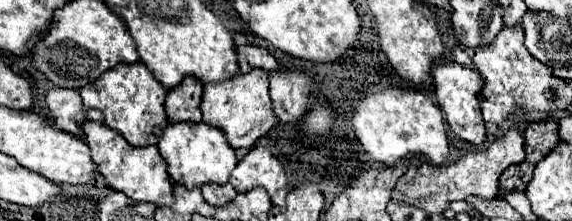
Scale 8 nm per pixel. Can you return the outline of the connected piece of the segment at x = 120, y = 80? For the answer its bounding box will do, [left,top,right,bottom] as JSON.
[80,63,166,147]

